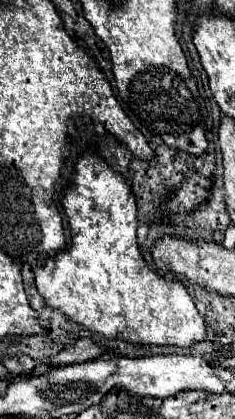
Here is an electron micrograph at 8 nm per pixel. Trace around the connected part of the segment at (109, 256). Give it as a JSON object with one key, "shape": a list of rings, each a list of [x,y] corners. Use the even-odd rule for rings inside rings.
{"shape":[[[96,154],[82,156],[82,160],[76,164],[72,182],[74,184],[68,188],[62,202],[68,216],[72,242],[66,250],[50,258],[46,266],[34,270],[38,294],[46,300],[46,304],[60,310],[68,320],[84,326],[88,332],[104,338],[122,338],[130,344],[168,344],[182,348],[202,342],[206,338],[204,318],[198,314],[188,290],[180,282],[168,282],[152,272],[138,250],[138,216],[130,184]]]}

